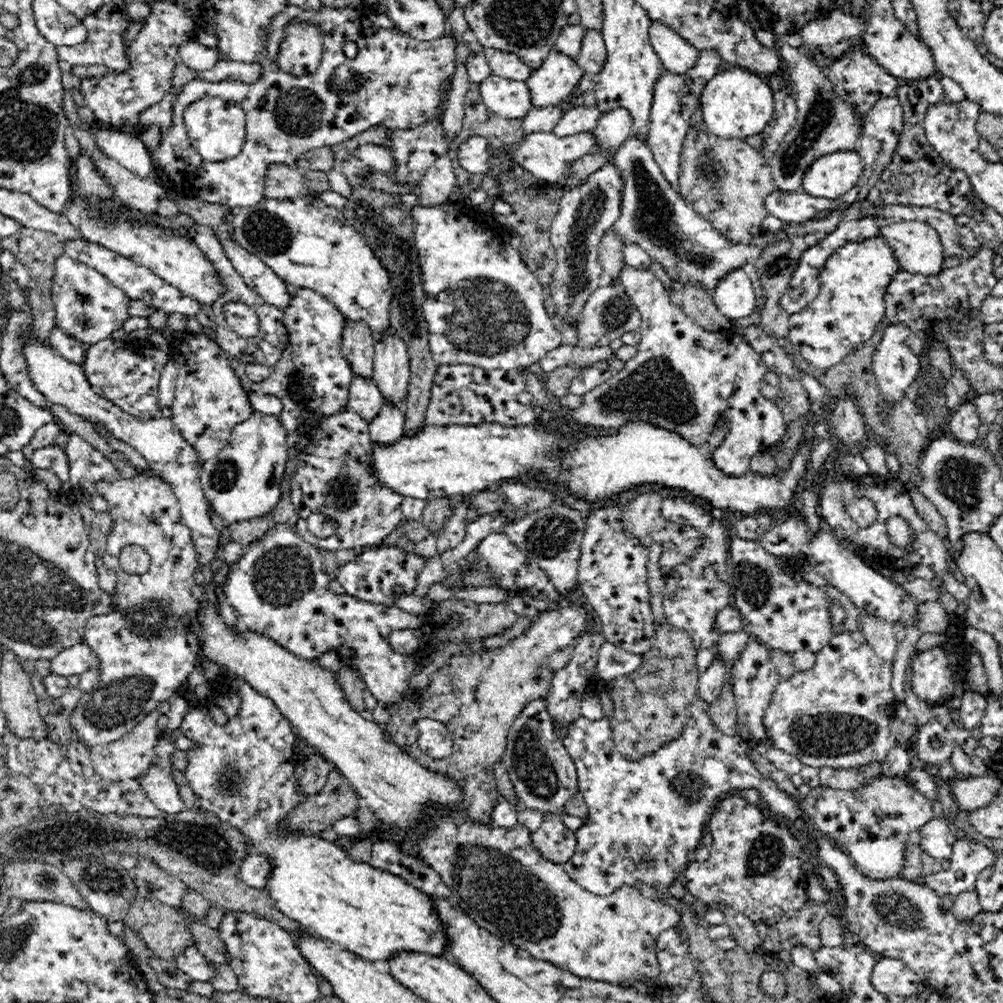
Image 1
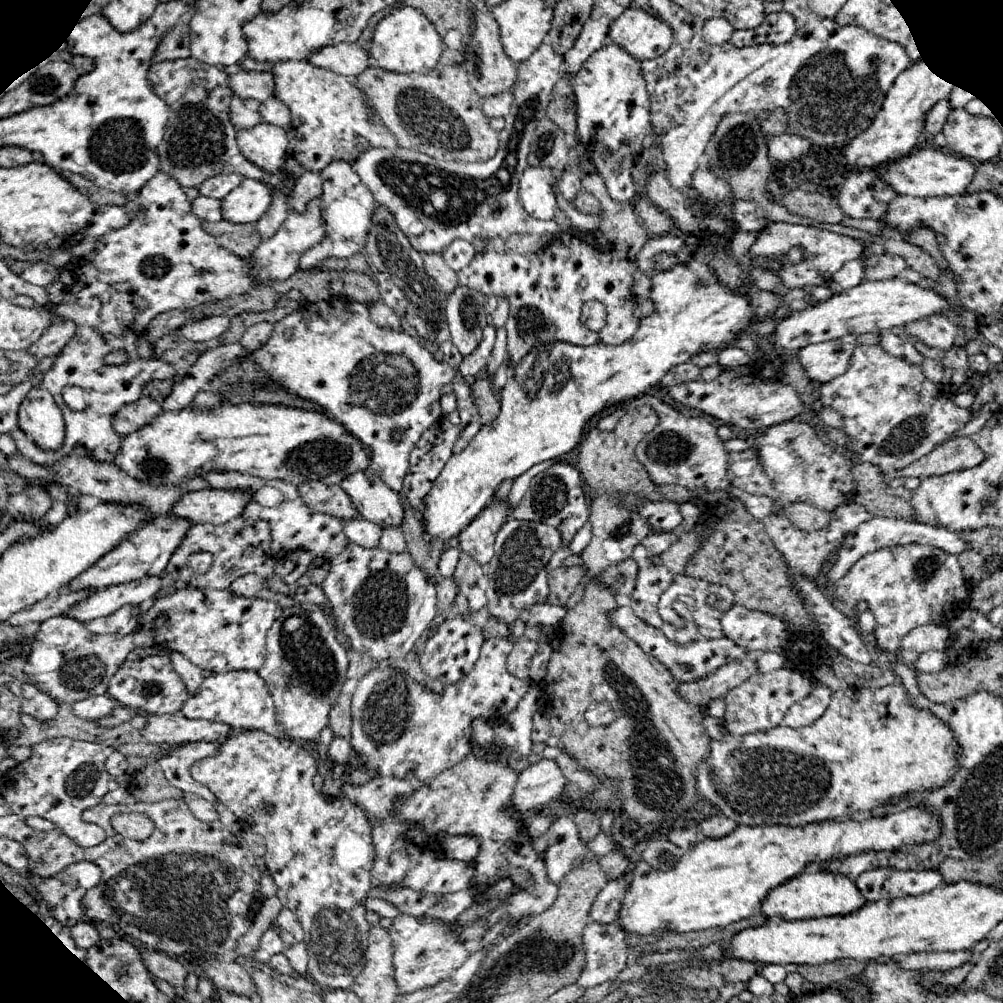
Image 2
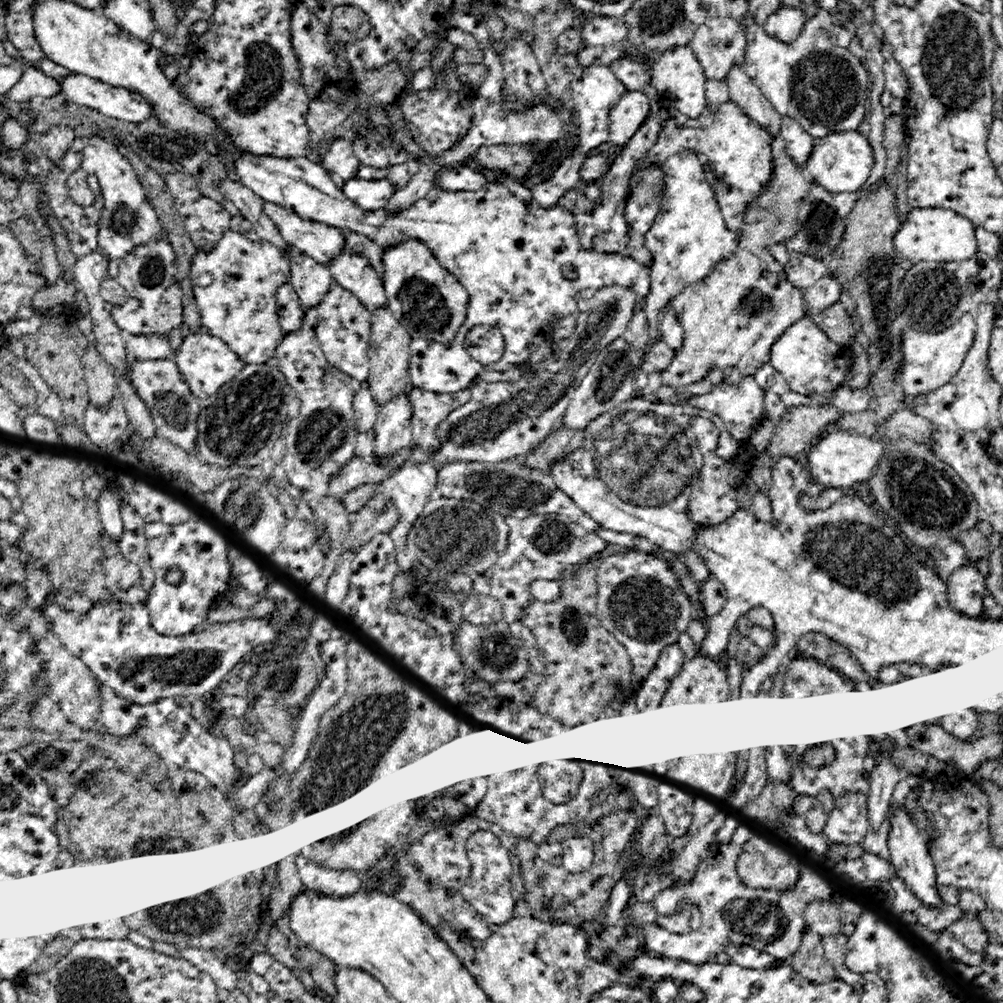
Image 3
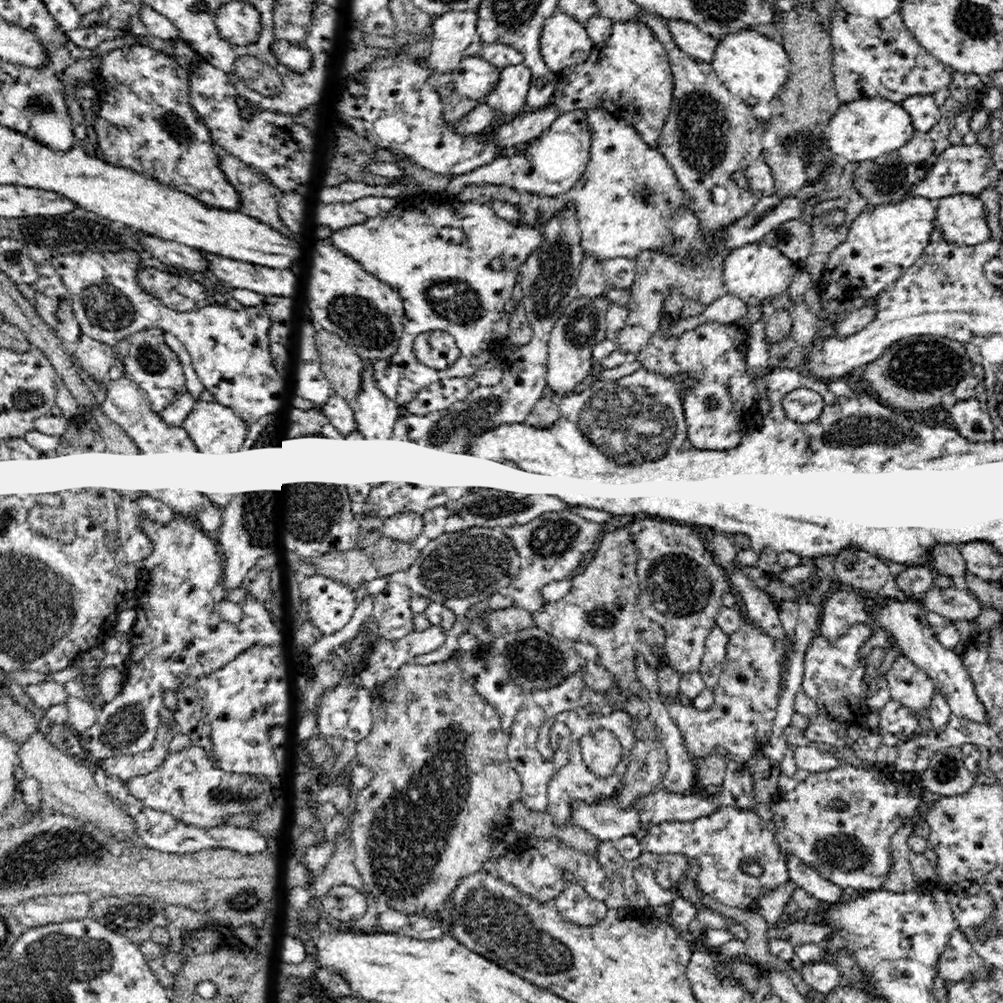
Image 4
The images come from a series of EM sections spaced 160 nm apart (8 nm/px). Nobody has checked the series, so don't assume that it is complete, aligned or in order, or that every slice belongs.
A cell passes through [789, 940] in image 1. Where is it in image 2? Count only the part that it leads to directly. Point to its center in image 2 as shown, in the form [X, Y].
[991, 591]

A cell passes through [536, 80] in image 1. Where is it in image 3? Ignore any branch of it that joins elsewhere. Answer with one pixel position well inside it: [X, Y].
[679, 81]

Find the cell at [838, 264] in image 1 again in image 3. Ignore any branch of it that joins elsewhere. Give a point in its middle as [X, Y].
[931, 360]

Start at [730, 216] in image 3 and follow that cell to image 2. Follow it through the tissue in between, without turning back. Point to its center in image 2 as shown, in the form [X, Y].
[331, 118]

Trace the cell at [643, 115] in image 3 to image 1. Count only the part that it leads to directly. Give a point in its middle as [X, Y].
[509, 98]

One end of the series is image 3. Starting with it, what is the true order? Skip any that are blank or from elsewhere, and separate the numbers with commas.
3, 4, 2, 1

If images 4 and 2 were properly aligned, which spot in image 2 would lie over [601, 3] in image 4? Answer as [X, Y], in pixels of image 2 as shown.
[268, 90]

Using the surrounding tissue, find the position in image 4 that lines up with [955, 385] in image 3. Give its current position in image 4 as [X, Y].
[930, 258]

